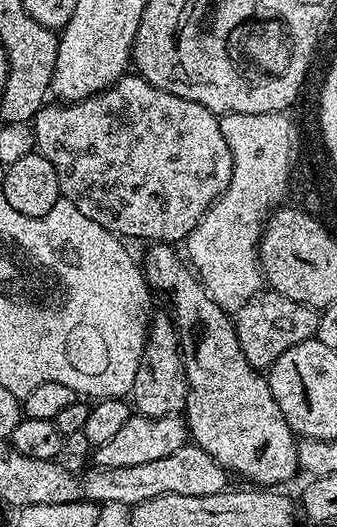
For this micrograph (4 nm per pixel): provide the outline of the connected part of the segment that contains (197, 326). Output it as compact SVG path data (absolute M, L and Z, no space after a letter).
M151 243L146 252L146 261L140 267L146 274L146 283L155 293L170 292L170 304L174 307L172 319L178 329L178 345L182 348L182 363L186 366L186 411L184 419L188 436L193 443L212 454L227 473L243 476L243 481L258 486L278 486L281 480L290 480L299 475L298 440L288 426L276 398L272 398L270 381L259 369L253 368L240 350L238 332L234 329L231 313L221 308L202 287L202 281L192 271L191 265L178 257L178 248L169 244Z

